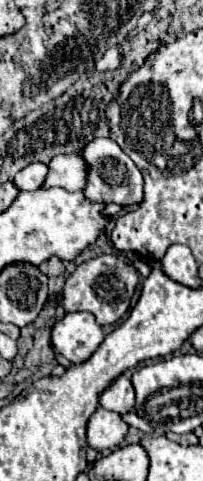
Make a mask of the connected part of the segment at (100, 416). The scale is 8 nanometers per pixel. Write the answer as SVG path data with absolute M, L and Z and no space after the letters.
M97 407L97 411L87 421L87 443L95 451L117 447L125 439L127 429L129 425L121 419L119 413Z

